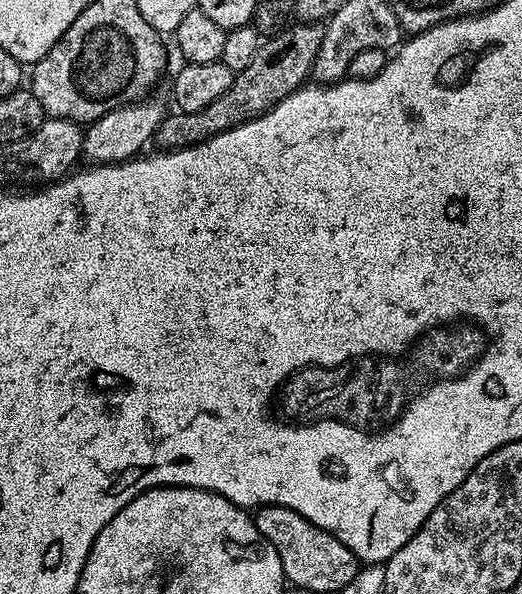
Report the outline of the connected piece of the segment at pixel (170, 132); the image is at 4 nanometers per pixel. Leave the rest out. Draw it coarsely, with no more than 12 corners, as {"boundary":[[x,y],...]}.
{"boundary":[[324,29],[267,37],[205,112],[165,116],[155,147],[201,144],[309,79]]}

